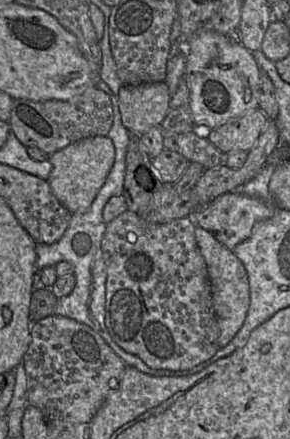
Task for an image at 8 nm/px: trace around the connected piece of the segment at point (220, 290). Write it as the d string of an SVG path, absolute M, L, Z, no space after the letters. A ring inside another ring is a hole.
M197 226L196 241L207 265L213 308L217 318L219 349L236 336L246 319L250 305L250 288L246 269L235 253L220 243L210 232Z

